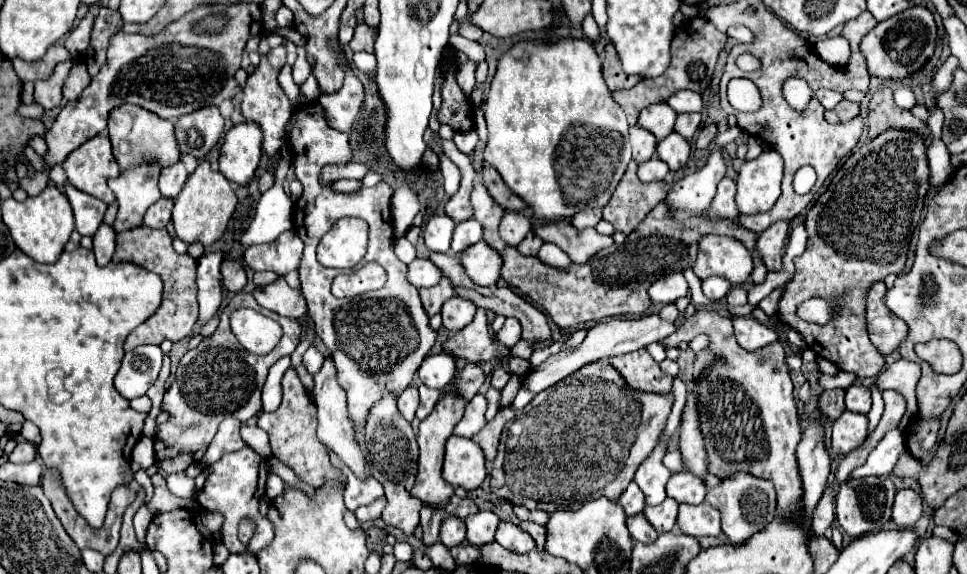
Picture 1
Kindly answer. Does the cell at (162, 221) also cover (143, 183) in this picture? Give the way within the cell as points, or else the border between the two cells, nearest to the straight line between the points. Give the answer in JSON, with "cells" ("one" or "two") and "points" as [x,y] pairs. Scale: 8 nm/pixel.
{"cells":"two","points":[[143,226],[143,220],[146,211],[154,203],[156,203],[156,201],[159,201],[163,196]]}

